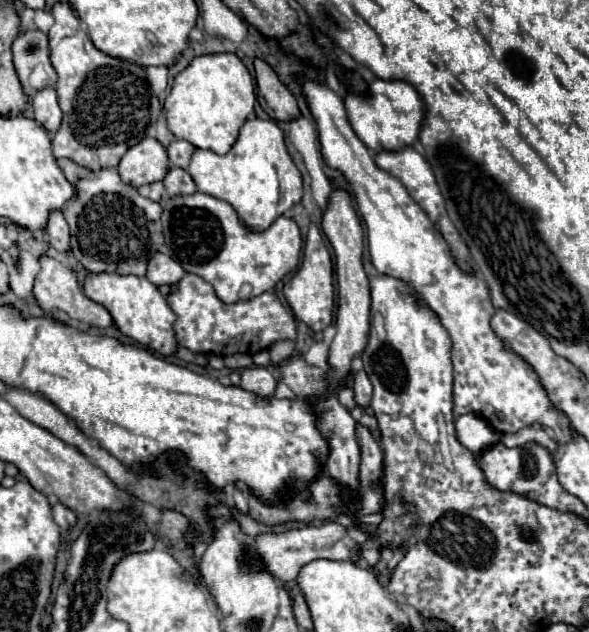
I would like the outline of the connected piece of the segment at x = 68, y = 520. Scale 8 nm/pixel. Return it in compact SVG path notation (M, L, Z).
M56 503L56 505L52 507L52 513L54 513L54 521L56 521L62 529L72 529L72 527L76 525L76 521L78 521L76 513L70 511L68 507L64 507L62 503Z

